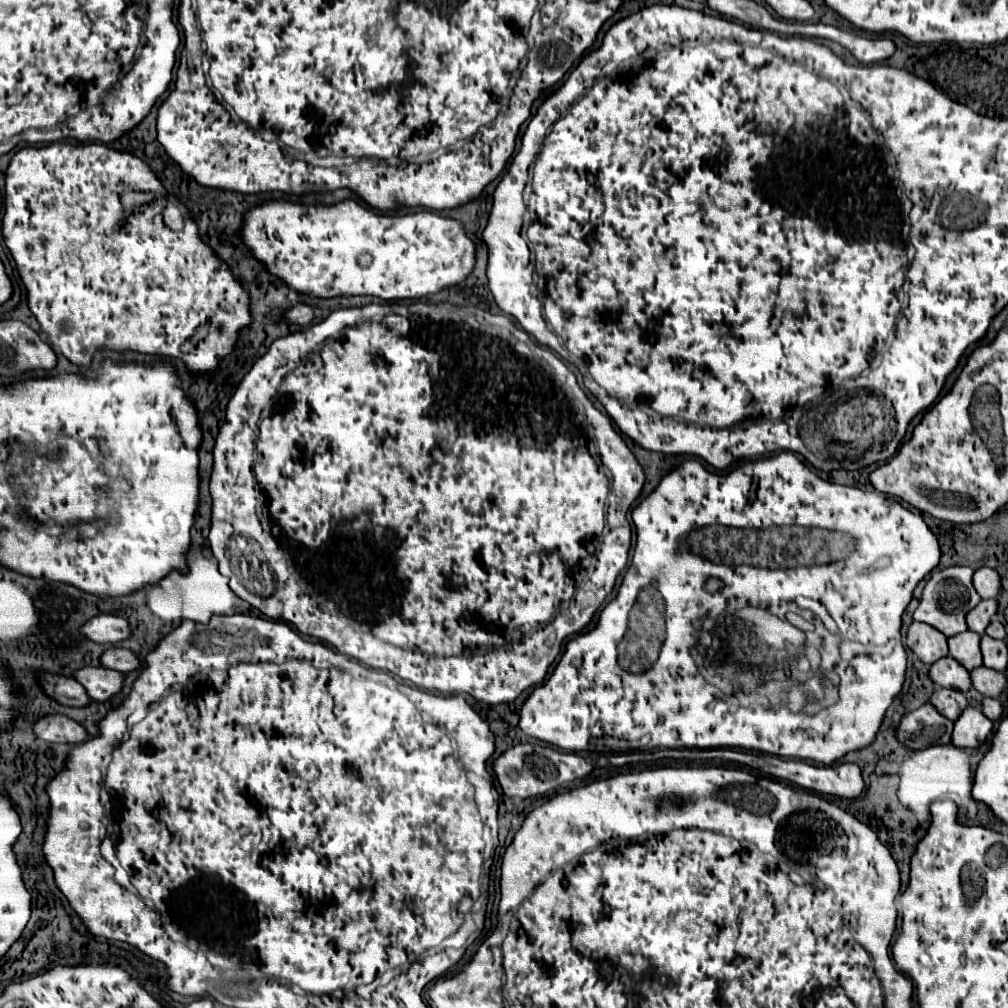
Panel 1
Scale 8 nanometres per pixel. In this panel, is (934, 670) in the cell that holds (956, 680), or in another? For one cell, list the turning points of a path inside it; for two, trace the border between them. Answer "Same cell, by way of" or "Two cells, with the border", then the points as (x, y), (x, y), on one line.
Same cell, by way of (943, 679)

